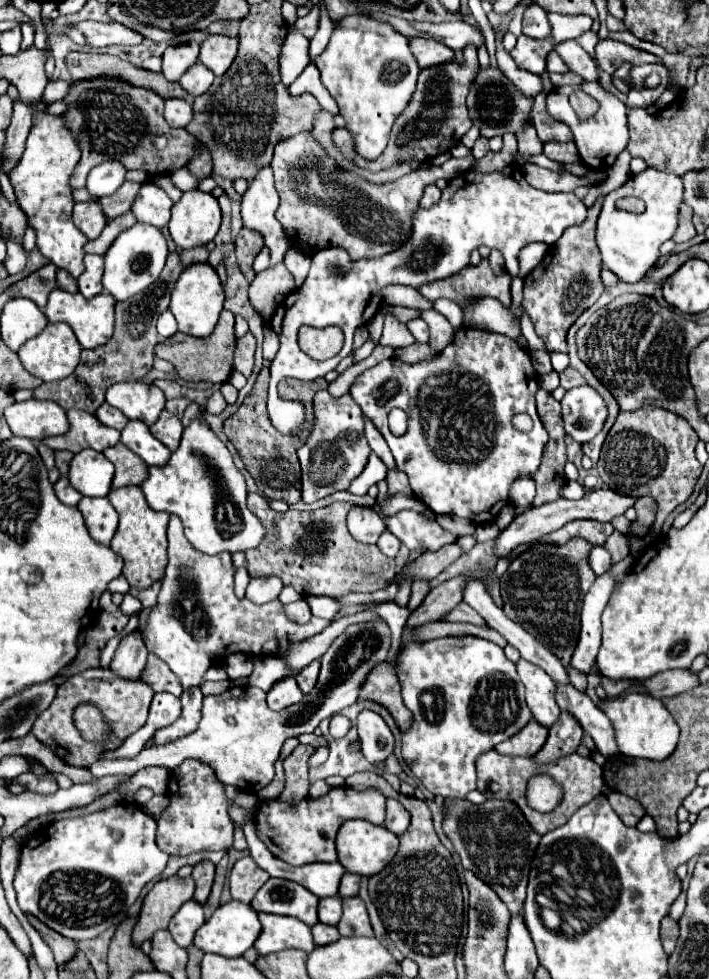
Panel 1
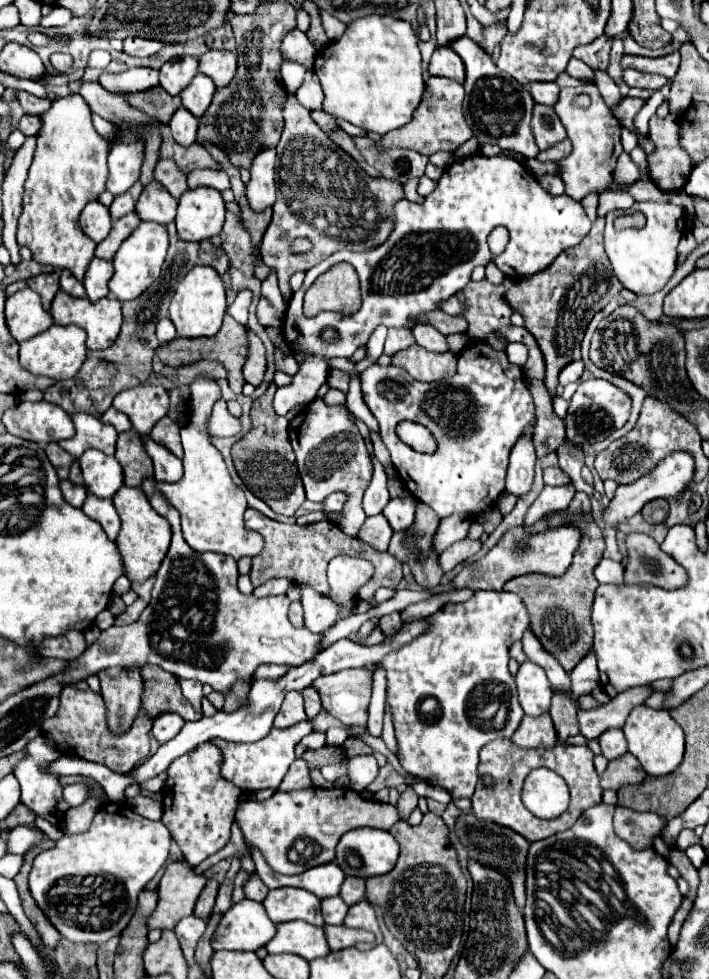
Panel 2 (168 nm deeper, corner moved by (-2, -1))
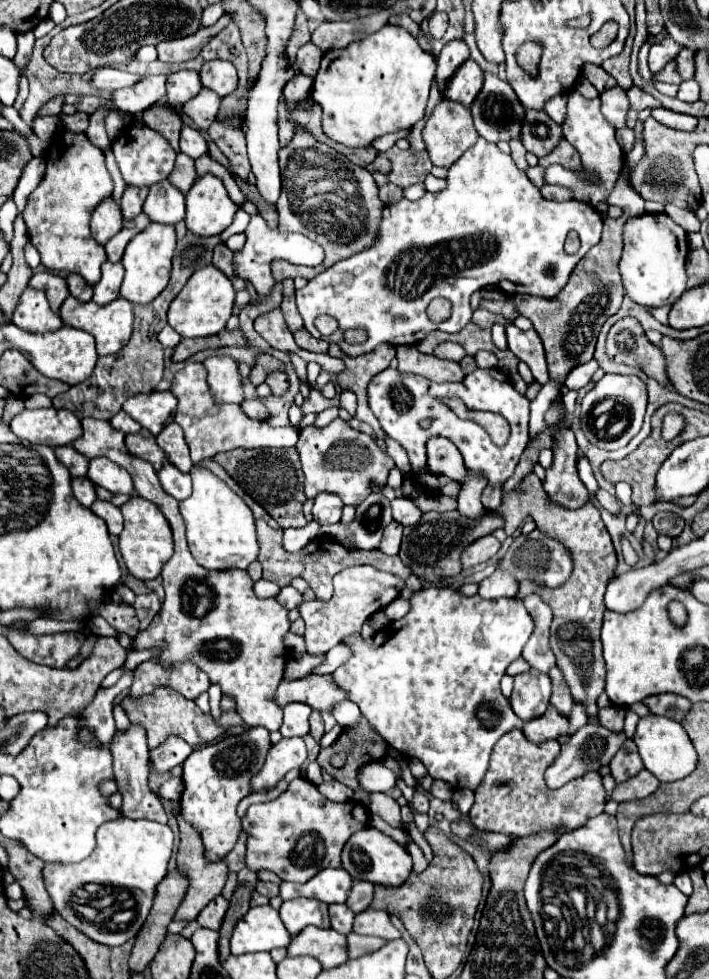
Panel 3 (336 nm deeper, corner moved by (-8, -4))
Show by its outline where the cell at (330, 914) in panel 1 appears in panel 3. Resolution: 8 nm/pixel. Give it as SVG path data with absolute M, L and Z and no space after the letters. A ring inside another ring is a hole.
M329 904L329 916L331 916L331 928L335 928L341 934L351 932L355 914L345 904Z

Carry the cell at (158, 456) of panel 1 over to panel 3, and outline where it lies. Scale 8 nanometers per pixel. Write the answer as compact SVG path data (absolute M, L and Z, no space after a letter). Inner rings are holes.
M165 462L157 476L159 476L163 490L167 494L171 494L173 498L185 500L187 496L191 496L191 476L179 472L179 468L175 468L175 464Z

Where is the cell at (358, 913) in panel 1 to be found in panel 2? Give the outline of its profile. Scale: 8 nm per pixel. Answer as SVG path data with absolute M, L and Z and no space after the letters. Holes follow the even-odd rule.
M359 901L357 905L349 907L349 913L345 917L345 925L347 927L367 929L367 931L375 933L375 943L381 943L383 941L383 933L379 929L379 923L377 923L377 917L375 917L375 909L367 901Z

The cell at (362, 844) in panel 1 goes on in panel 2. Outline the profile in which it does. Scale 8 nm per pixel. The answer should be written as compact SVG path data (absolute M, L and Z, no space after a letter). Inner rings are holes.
M363 827L357 831L347 831L341 837L335 863L343 869L345 875L367 879L373 875L389 873L397 857L399 845L389 831Z

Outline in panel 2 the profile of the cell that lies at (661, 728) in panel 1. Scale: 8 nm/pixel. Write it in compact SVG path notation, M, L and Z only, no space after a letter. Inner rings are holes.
M639 705L629 713L623 733L629 743L629 753L633 753L639 759L639 763L649 775L663 777L663 775L673 773L679 767L683 759L683 751L685 751L683 749L683 729L677 725L677 721L673 721L669 711Z

